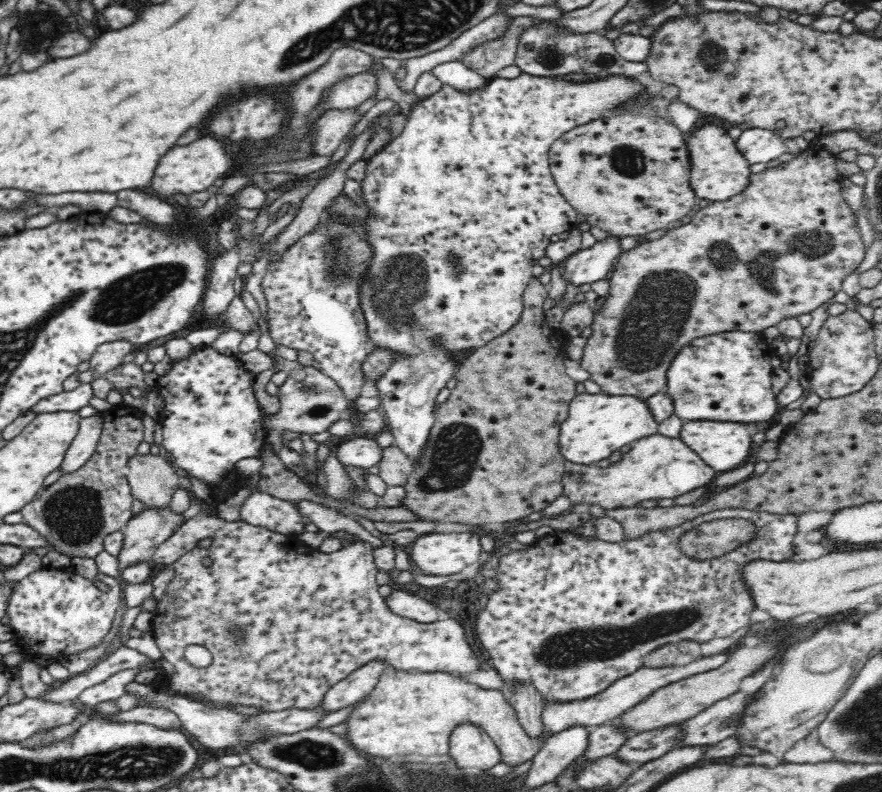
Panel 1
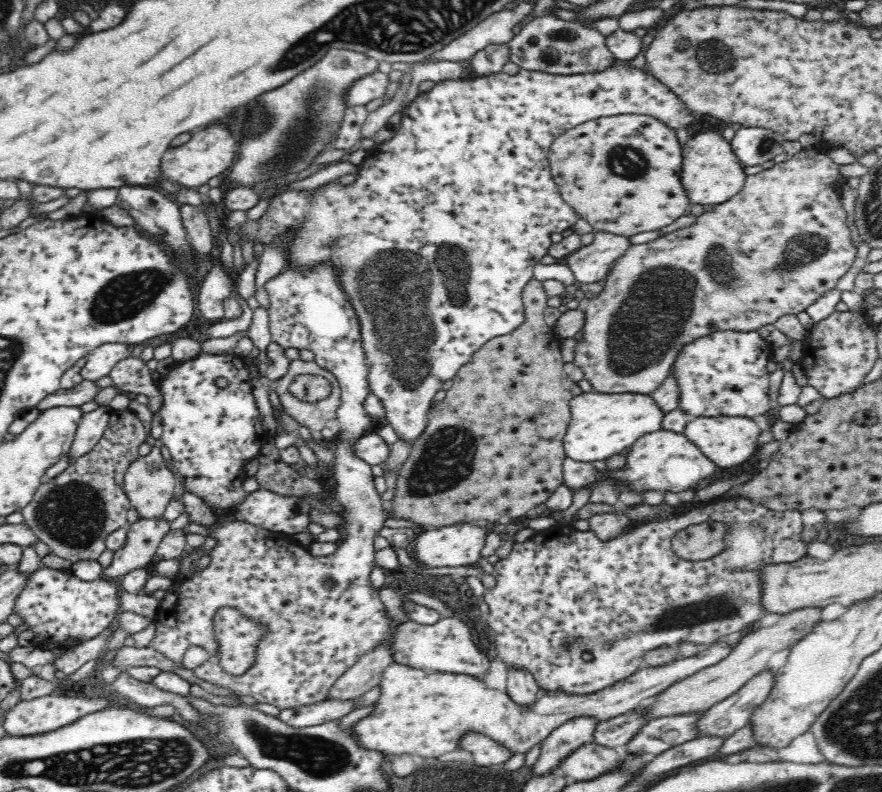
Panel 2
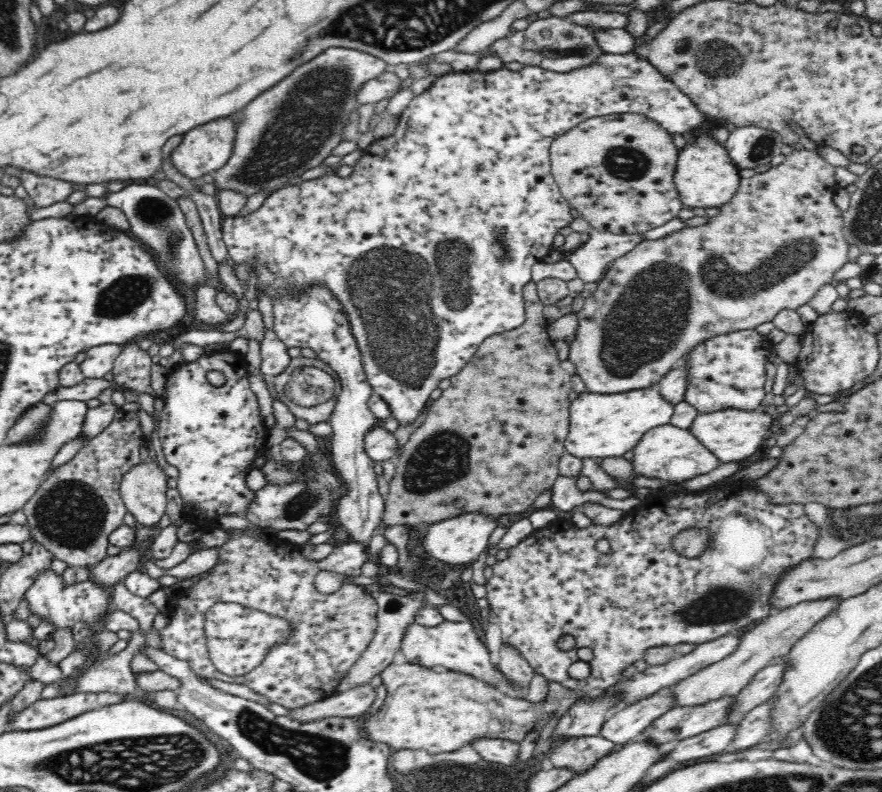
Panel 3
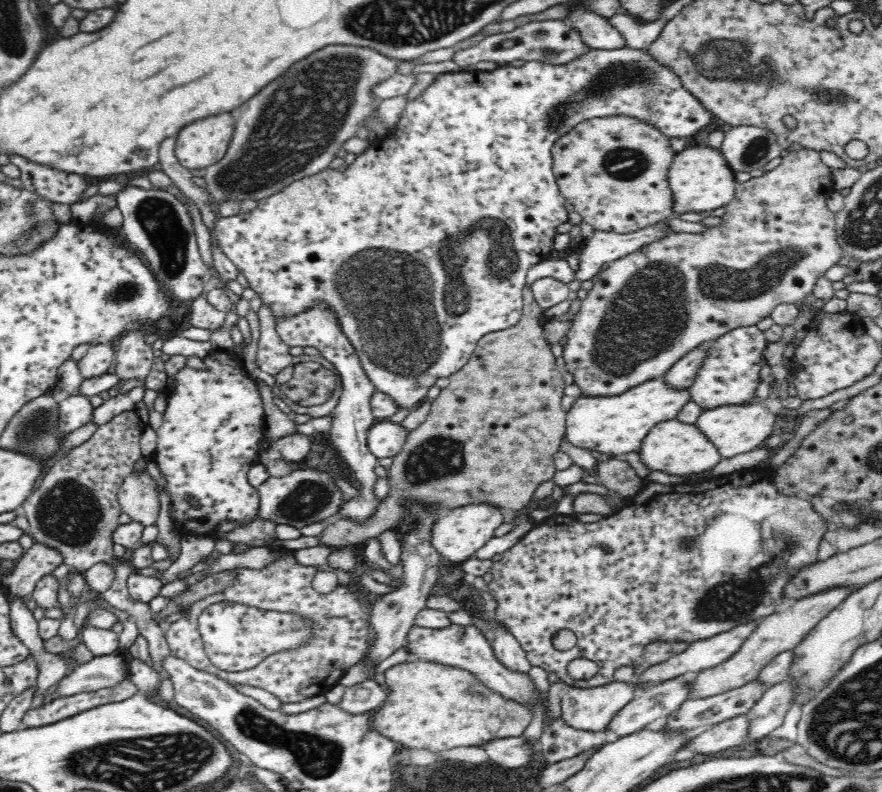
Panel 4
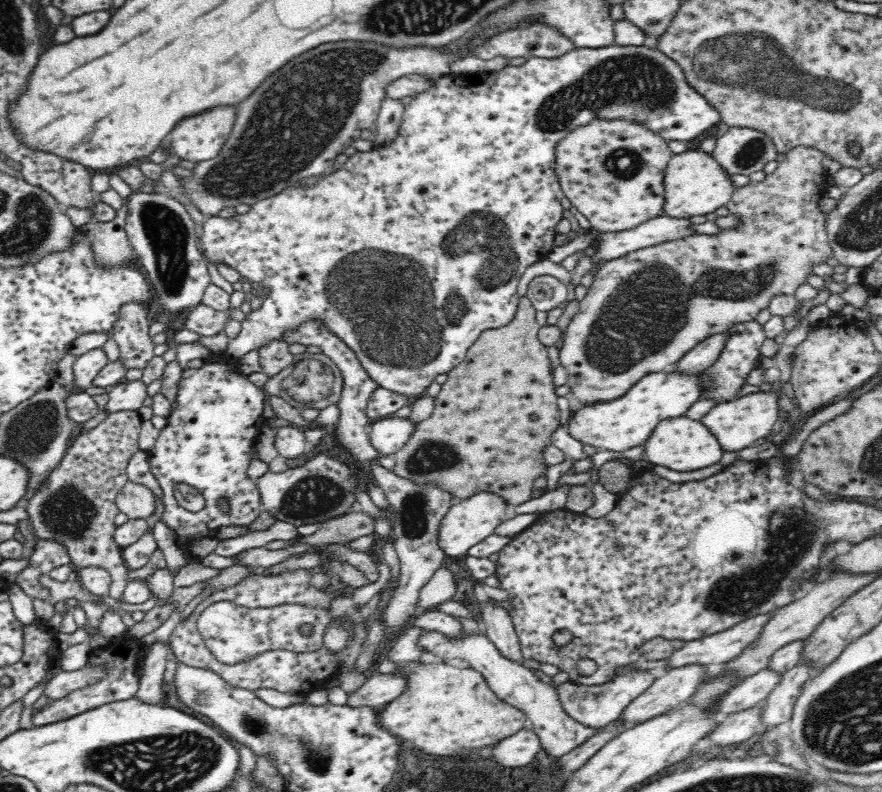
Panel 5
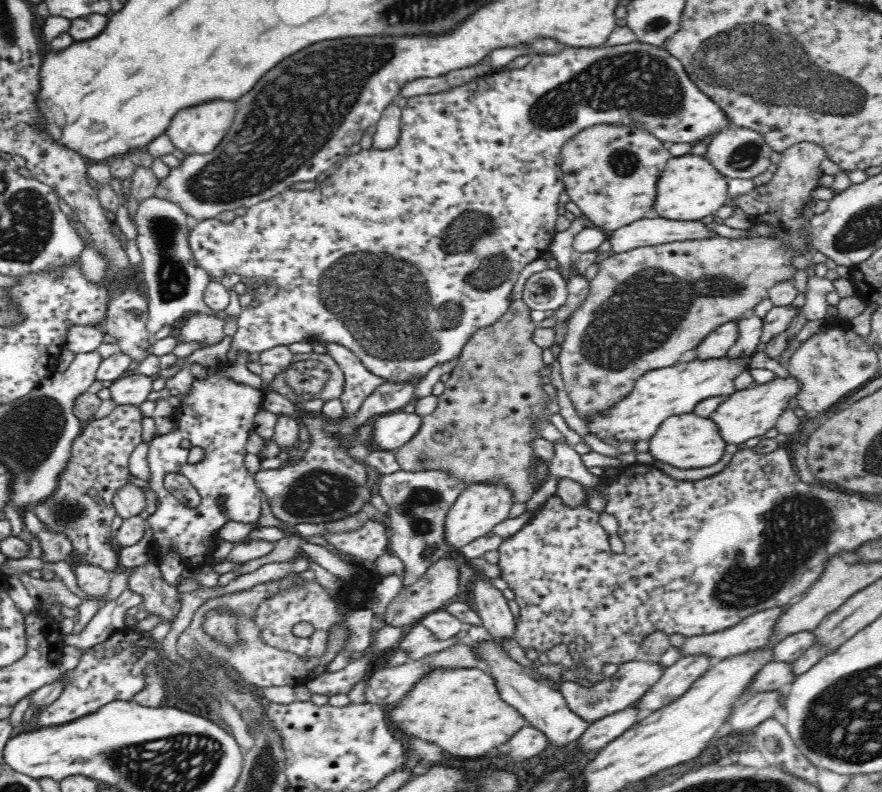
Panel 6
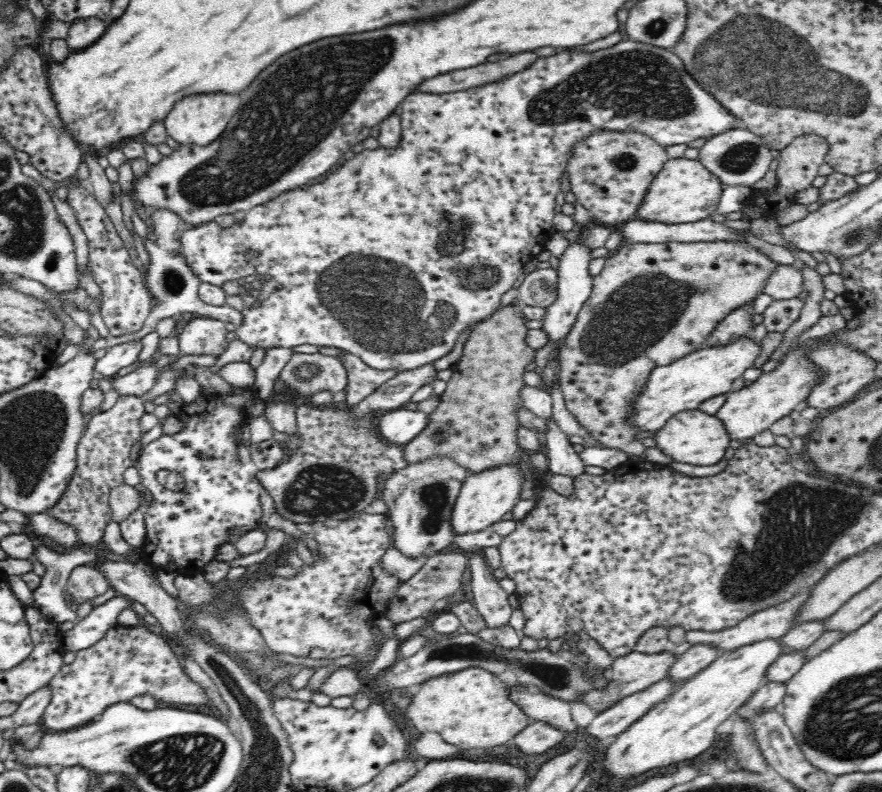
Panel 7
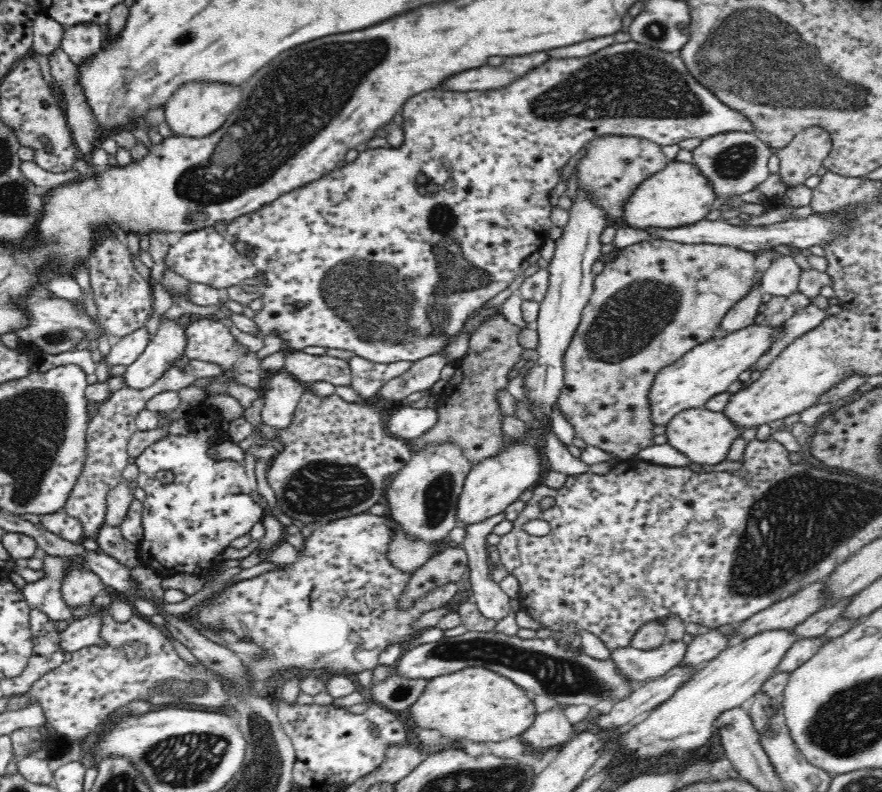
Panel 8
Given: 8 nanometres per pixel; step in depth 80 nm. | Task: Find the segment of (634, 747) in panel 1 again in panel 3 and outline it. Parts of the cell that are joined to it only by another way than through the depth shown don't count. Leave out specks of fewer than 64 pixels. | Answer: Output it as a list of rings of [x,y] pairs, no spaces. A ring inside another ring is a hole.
[[[724,697],[705,705],[674,707],[668,712],[665,712],[665,714],[662,714],[659,718],[656,718],[656,720],[633,741],[646,741],[647,744],[653,744],[653,746],[657,746],[657,748],[668,748],[678,741],[685,740],[685,738],[693,737],[719,725],[724,725],[727,718],[726,710],[730,708],[732,702],[734,702],[734,697]]]

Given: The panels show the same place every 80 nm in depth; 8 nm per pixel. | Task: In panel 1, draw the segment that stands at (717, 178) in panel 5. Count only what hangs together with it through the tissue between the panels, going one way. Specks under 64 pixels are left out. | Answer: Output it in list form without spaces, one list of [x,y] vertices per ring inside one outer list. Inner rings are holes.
[[[708,124],[708,126],[702,126],[700,130],[692,132],[690,136],[686,136],[685,141],[689,150],[689,161],[691,164],[690,184],[698,198],[711,201],[725,201],[728,198],[732,198],[735,194],[740,194],[749,185],[752,174],[750,163],[737,149],[736,141],[728,134],[728,130],[716,126],[716,124]]]

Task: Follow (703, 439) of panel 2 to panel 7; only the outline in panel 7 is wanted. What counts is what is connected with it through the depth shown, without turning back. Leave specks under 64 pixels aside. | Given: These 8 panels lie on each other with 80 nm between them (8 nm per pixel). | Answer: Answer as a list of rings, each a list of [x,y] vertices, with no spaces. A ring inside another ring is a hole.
[[[808,343],[788,354],[779,364],[780,366],[772,372],[765,373],[750,386],[732,391],[727,395],[724,404],[714,415],[722,421],[730,440],[743,441],[746,438],[752,438],[768,430],[776,420],[780,420],[788,414],[795,414],[794,408],[806,400],[812,386],[818,384],[819,379],[812,363],[804,357],[804,350],[808,348]]]

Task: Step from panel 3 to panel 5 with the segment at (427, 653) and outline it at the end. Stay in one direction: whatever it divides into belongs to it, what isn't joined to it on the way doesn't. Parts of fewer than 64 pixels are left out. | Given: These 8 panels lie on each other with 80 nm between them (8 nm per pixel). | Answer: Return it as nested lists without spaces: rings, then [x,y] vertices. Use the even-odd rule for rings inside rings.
[[[462,628],[458,634],[446,636],[438,631],[422,629],[422,634],[418,636],[418,645],[420,645],[420,649],[424,649],[424,652],[431,652],[441,658],[443,662],[468,666],[482,673],[484,681],[490,690],[498,695],[498,698],[519,708],[522,712],[526,712],[529,727],[533,728],[538,736],[541,749],[555,759],[560,759],[572,750],[584,746],[586,741],[590,741],[590,738],[594,738],[598,734],[598,730],[583,726],[568,716],[562,709],[562,703],[560,703],[554,687],[549,683],[542,682],[524,665],[504,658],[485,633],[468,633]]]

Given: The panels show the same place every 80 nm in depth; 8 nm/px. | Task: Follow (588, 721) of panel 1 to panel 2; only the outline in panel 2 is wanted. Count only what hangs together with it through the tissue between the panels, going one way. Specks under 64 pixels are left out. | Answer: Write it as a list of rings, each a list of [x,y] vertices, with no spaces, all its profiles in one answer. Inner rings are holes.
[[[712,643],[711,647],[693,657],[678,658],[664,666],[642,666],[632,676],[615,682],[608,688],[589,695],[572,695],[548,691],[543,693],[531,709],[522,709],[498,689],[487,688],[477,677],[466,674],[425,671],[392,663],[379,684],[380,695],[372,713],[358,720],[351,729],[358,744],[368,751],[387,756],[418,754],[424,758],[437,758],[453,752],[458,738],[464,732],[482,733],[501,746],[508,748],[511,757],[530,753],[562,724],[574,718],[594,718],[597,722],[612,720],[634,711],[644,698],[656,696],[676,681],[680,682],[700,670],[724,660],[733,648],[725,643]]]

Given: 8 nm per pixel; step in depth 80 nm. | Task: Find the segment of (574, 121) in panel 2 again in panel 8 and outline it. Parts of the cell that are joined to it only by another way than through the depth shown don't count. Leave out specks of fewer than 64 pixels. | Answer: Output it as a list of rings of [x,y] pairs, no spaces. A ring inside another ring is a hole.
[[[634,41],[612,44],[604,50],[598,50],[596,54],[590,54],[589,57],[558,58],[558,60],[552,58],[548,62],[544,60],[536,68],[528,70],[528,74],[510,82],[508,86],[500,86],[492,90],[469,90],[468,92],[426,90],[422,94],[416,94],[414,98],[410,98],[410,102],[406,102],[406,106],[402,106],[402,118],[403,142],[400,147],[381,147],[359,152],[357,158],[344,167],[334,169],[326,176],[283,194],[263,205],[262,208],[250,212],[250,220],[258,228],[262,226],[260,244],[254,246],[254,252],[248,252],[244,248],[236,250],[236,244],[228,242],[226,236],[218,234],[214,226],[206,226],[200,230],[184,233],[174,246],[170,246],[165,258],[166,265],[192,283],[210,285],[223,291],[228,286],[241,286],[246,278],[255,277],[259,281],[261,275],[265,276],[269,284],[264,286],[259,282],[256,289],[250,290],[253,294],[262,297],[264,304],[264,307],[252,318],[256,323],[256,332],[248,333],[253,336],[261,339],[268,335],[279,336],[283,346],[296,351],[301,351],[306,346],[324,346],[324,348],[351,350],[355,356],[372,363],[390,364],[398,361],[415,363],[444,350],[473,313],[506,290],[522,274],[521,264],[528,260],[529,256],[540,251],[544,241],[550,238],[549,230],[553,225],[550,214],[553,206],[549,200],[551,192],[560,182],[560,170],[586,142],[595,143],[605,135],[621,134],[639,136],[661,146],[670,146],[686,138],[705,139],[734,130],[750,133],[754,130],[752,123],[742,113],[722,103],[710,88],[703,87],[696,77],[690,74],[678,54],[664,52]]]

